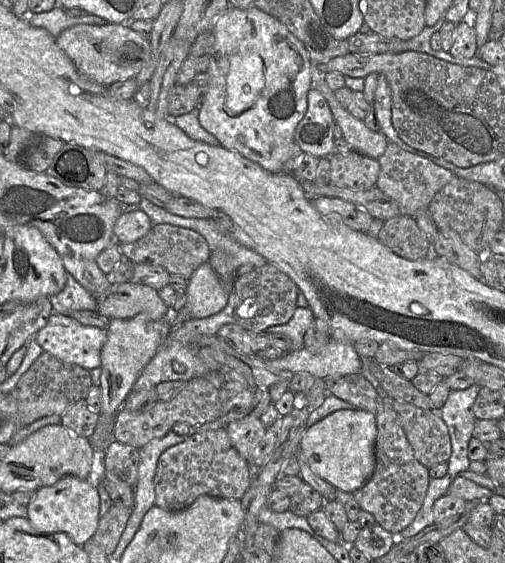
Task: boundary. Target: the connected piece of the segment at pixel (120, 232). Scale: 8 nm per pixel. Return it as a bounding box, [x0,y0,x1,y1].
[113,208,152,243]

